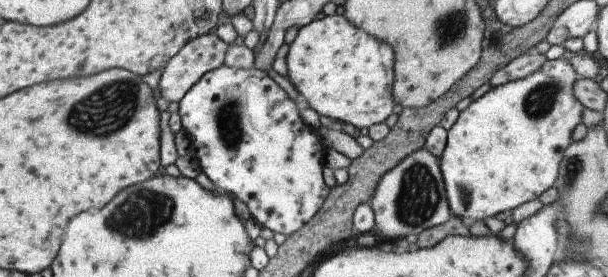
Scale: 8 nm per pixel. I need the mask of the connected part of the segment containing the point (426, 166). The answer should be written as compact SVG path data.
M422 147L380 177L368 204L373 212L374 230L382 240L388 240L388 245L408 234L418 236L427 228L446 222L452 215L447 205L438 160Z

